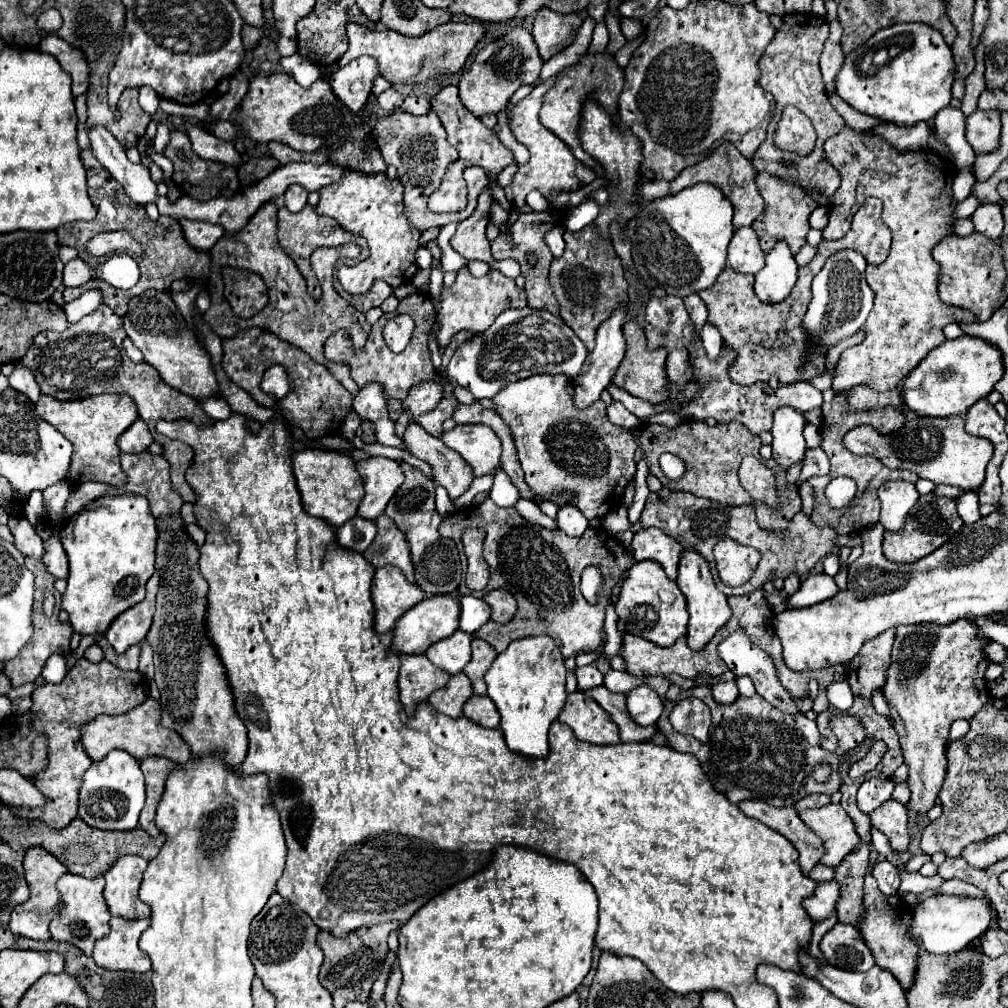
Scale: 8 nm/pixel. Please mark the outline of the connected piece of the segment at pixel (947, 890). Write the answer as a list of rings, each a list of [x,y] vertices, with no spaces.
[[[947,880],[947,882],[943,882],[943,884],[939,886],[937,894],[981,898],[981,900],[985,900],[985,902],[989,904],[989,908],[991,908],[991,916],[993,916],[993,922],[997,922],[997,920],[999,920],[999,918],[997,918],[997,910],[995,910],[995,906],[993,906],[993,902],[985,896],[985,892],[981,892],[981,890],[979,890],[979,888],[975,888],[973,884],[967,884],[967,882],[963,882],[963,880]]]

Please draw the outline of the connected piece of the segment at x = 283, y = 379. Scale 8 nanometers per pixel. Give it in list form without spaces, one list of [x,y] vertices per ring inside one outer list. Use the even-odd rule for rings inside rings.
[[[271,366],[267,370],[267,376],[263,376],[263,382],[261,382],[261,390],[269,396],[273,396],[275,400],[281,400],[285,398],[291,390],[293,390],[293,382],[291,382],[291,376],[287,376],[289,372],[283,370],[283,366]]]

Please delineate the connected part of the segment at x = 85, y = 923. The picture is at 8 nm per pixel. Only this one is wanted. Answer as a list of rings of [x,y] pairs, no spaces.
[[[63,874],[57,882],[59,886],[59,894],[61,894],[61,902],[63,902],[63,908],[61,908],[61,914],[59,918],[55,918],[51,922],[51,936],[55,940],[61,940],[61,942],[69,942],[77,948],[81,948],[85,954],[93,954],[93,946],[97,940],[101,940],[101,936],[107,936],[109,932],[109,920],[111,920],[111,914],[109,914],[109,908],[105,904],[105,898],[103,898],[103,878],[93,878],[93,880],[87,880],[83,876],[77,876],[77,874]]]

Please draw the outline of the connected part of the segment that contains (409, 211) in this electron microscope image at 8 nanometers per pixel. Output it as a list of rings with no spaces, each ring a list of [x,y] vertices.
[[[397,110],[385,118],[379,118],[373,132],[379,136],[379,150],[383,154],[383,160],[397,168],[399,180],[405,186],[405,216],[411,228],[423,232],[435,226],[445,226],[449,222],[461,222],[473,214],[479,192],[475,192],[475,196],[469,196],[469,204],[465,210],[455,214],[435,214],[427,208],[427,196],[439,186],[439,174],[443,174],[447,164],[457,158],[455,148],[447,144],[447,134],[439,124],[439,118],[435,118],[435,112],[429,112],[425,116],[413,116],[409,112]]]

